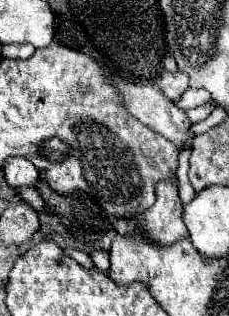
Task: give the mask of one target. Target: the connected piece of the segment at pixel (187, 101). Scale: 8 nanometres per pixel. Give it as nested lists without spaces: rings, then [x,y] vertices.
[[[188,88],[182,96],[180,96],[180,100],[176,102],[180,108],[184,108],[184,110],[190,110],[190,108],[196,108],[196,106],[202,106],[204,102],[208,102],[210,100],[210,96],[208,96],[208,92],[204,92],[204,90],[192,90],[192,88]]]

